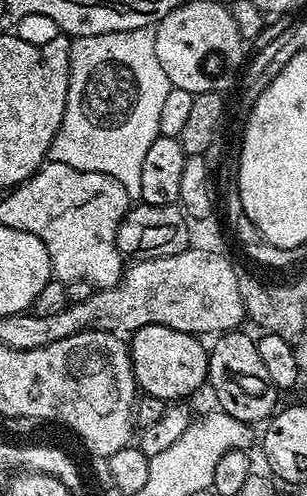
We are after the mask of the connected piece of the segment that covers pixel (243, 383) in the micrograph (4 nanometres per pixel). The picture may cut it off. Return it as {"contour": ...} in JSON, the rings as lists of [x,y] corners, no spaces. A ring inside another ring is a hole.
{"contour":[[[243,329],[229,330],[211,343],[208,352],[208,382],[216,393],[216,402],[221,411],[249,424],[263,423],[278,409],[278,391],[274,380],[270,380],[262,356],[258,356],[256,338],[243,334]]]}

